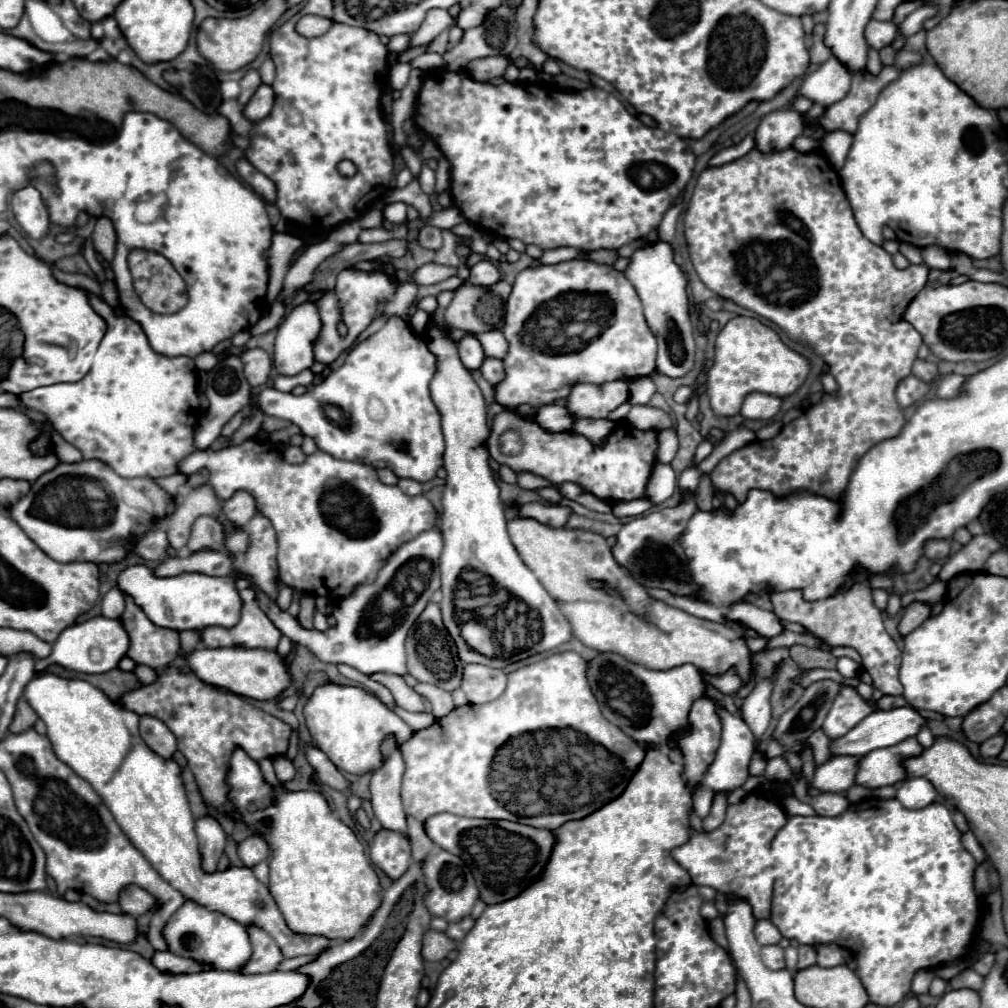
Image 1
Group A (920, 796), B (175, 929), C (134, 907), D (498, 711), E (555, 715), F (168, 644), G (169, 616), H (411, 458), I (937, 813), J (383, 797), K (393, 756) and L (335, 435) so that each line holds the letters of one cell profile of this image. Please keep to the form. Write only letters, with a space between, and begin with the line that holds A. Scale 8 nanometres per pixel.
A
B
C
D E
F
G
H L
I
J K

